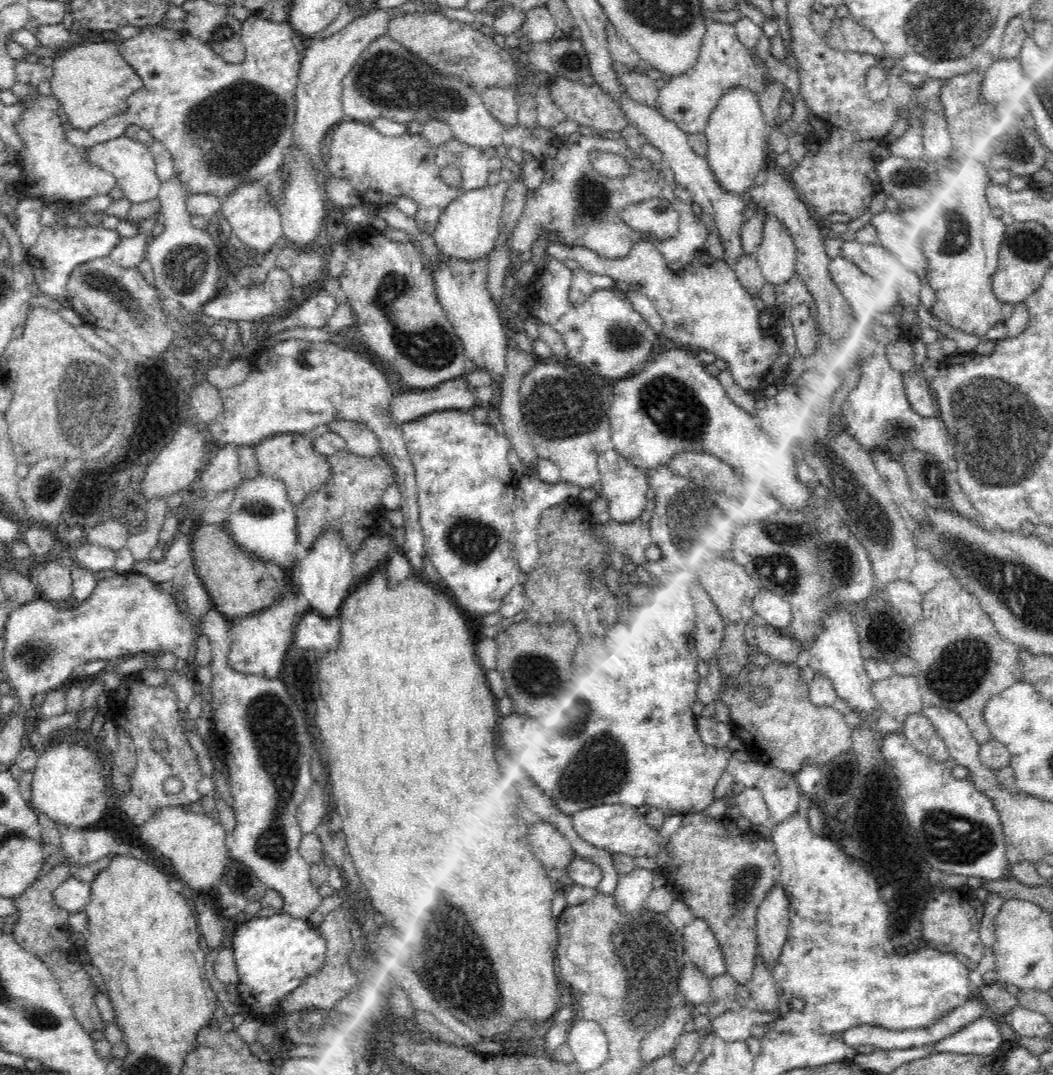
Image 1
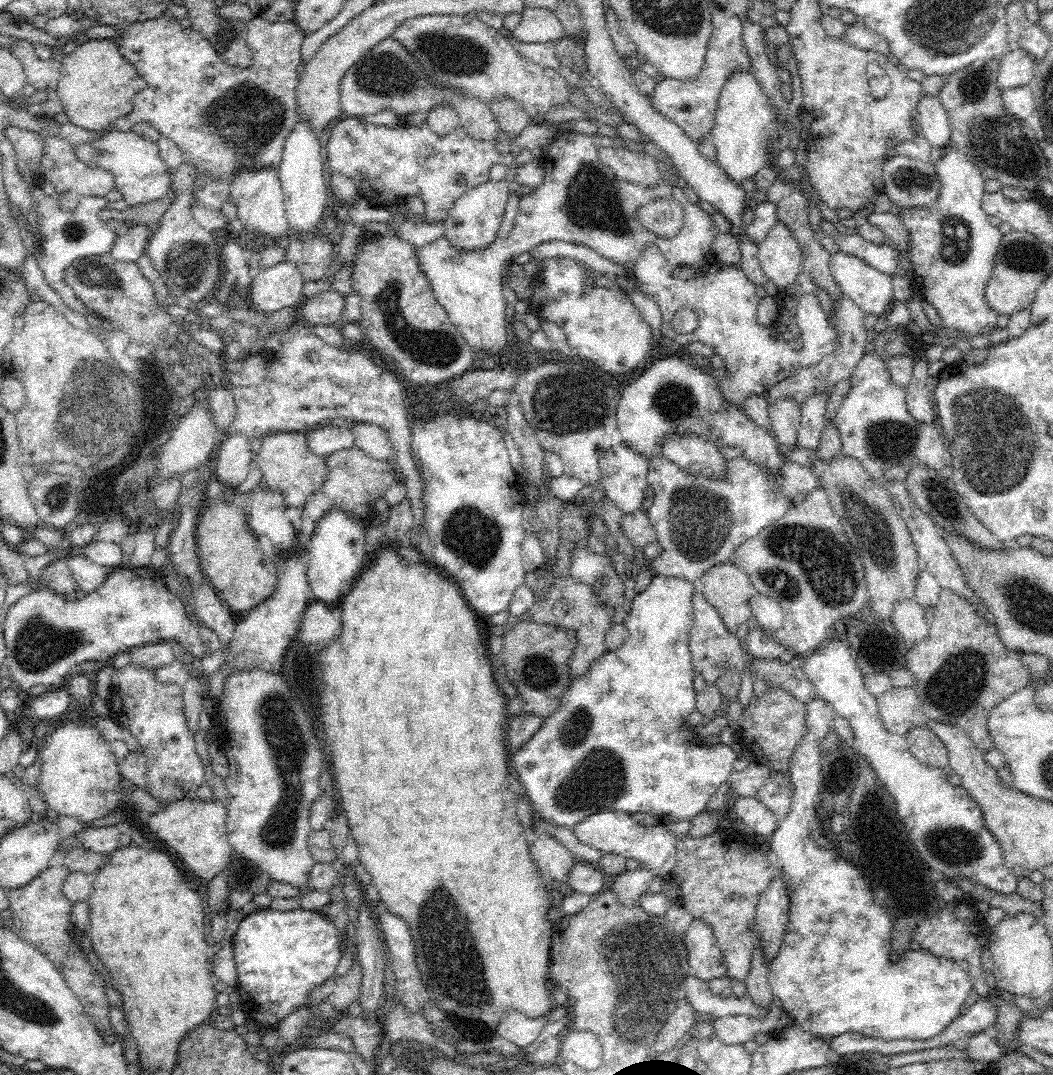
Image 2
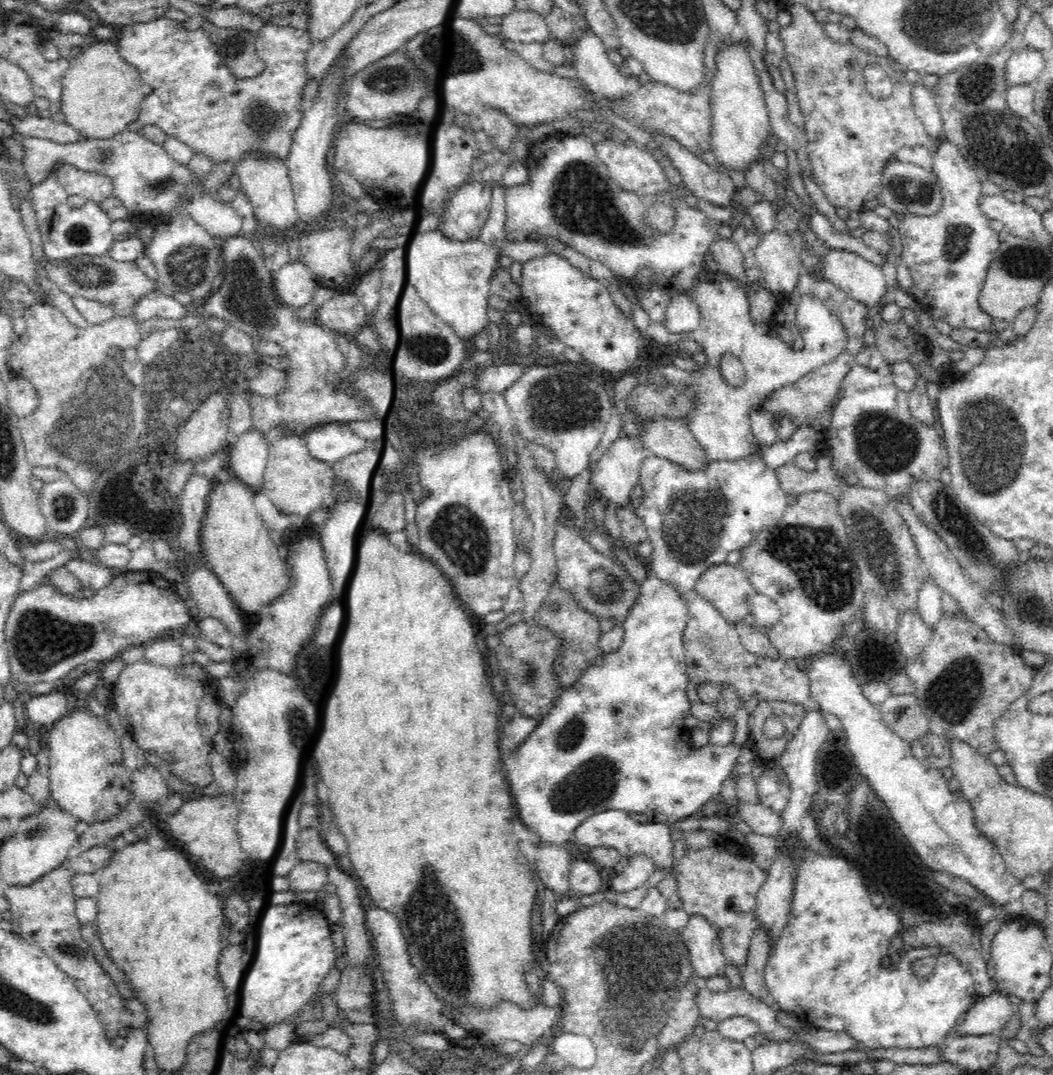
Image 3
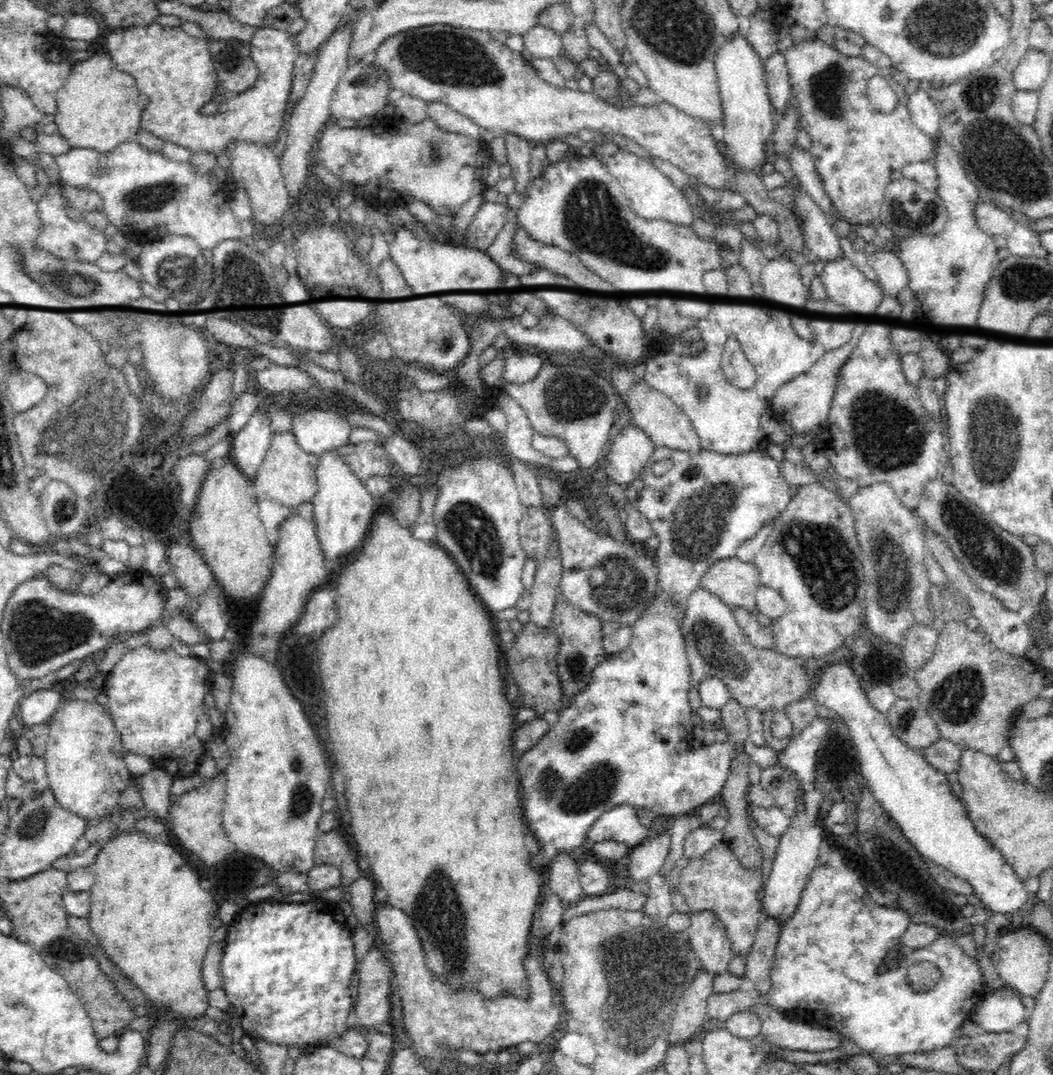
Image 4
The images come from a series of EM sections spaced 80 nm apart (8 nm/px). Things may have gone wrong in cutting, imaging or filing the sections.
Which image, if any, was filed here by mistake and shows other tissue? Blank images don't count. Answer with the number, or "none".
none

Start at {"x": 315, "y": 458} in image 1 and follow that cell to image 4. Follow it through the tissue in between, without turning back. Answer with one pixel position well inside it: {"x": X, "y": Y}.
{"x": 287, "y": 475}

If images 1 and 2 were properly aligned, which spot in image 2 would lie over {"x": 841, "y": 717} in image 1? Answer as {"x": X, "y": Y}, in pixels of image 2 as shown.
{"x": 837, "y": 722}

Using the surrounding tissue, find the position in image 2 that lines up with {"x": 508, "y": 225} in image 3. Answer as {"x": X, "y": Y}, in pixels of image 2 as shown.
{"x": 520, "y": 228}

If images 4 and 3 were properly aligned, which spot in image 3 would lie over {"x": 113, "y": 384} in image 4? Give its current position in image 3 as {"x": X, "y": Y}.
{"x": 118, "y": 392}

